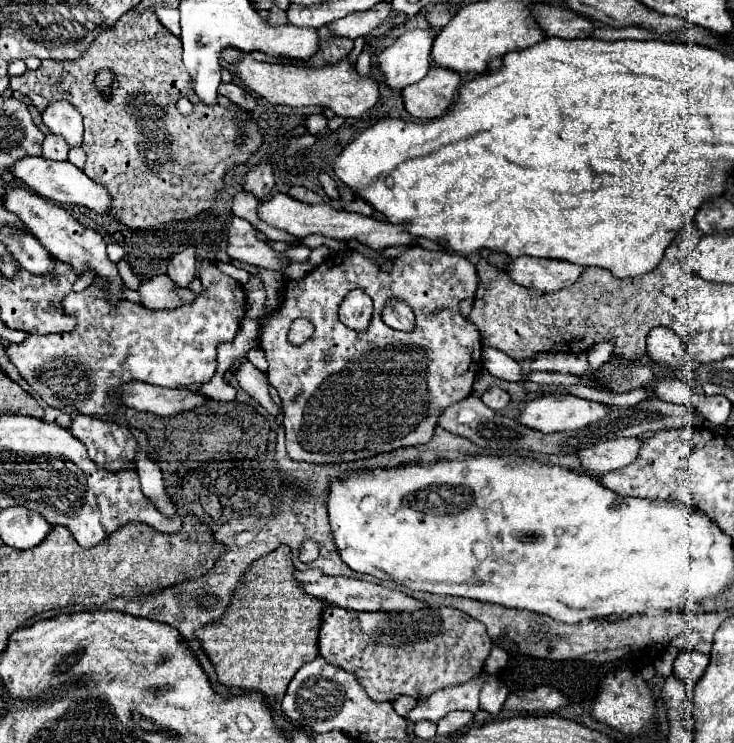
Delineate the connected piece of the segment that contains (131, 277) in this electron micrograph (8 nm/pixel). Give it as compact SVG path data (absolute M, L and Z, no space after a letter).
M122 259L122 260L120 260L120 262L118 262L117 267L118 267L121 277L124 280L124 284L128 288L130 288L134 291L137 291L140 286L141 281L132 272L132 269L130 268L130 264L128 264L128 262L126 262L125 259Z

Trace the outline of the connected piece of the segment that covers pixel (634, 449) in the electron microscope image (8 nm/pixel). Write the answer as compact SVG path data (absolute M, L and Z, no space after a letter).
M614 438L580 450L578 458L586 470L592 470L594 474L606 474L634 462L640 446L642 442L638 438Z

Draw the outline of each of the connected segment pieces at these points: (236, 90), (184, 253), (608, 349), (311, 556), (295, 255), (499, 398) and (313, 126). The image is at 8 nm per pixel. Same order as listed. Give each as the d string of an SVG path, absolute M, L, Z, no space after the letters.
M220 84L220 90L218 92L224 94L232 104L240 106L246 112L252 112L254 106L256 106L256 100L244 88L240 88L238 84Z
M186 246L168 264L168 276L180 288L190 286L190 282L196 278L196 258L194 258L194 254L196 254L194 246Z
M606 340L606 342L602 342L602 344L596 344L594 348L590 348L588 350L588 354L586 354L586 358L588 358L588 370L590 372L596 372L602 364L606 364L608 360L610 360L610 356L612 356L612 342L610 340Z
M306 538L304 542L302 542L302 546L300 546L300 562L304 562L304 564L310 564L310 562L314 562L316 558L318 558L318 544L312 540L312 538Z
M294 246L294 248L288 248L288 250L286 250L286 254L290 256L292 262L304 262L304 260L308 260L310 252L312 252L312 250L310 250L308 246Z
M490 386L484 394L482 394L482 402L490 408L490 410L500 410L510 402L510 396L506 390L498 388L498 386Z
M312 114L312 116L308 118L308 132L318 134L320 130L326 128L326 124L328 124L328 120L326 120L324 114Z

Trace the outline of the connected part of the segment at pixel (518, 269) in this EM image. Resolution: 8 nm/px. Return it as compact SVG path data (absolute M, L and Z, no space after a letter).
M532 256L510 258L510 278L524 288L538 292L556 292L580 280L584 266L564 260L542 260Z

